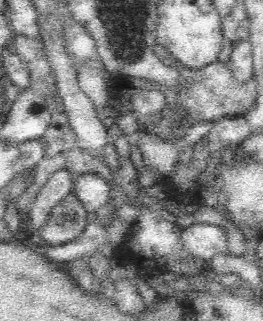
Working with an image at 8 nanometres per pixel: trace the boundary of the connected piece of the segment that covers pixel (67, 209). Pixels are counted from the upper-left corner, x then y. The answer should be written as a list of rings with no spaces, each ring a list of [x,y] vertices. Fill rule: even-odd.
[[[72,191],[51,209],[48,220],[40,227],[38,234],[47,247],[64,245],[85,231],[86,221],[85,207]]]

